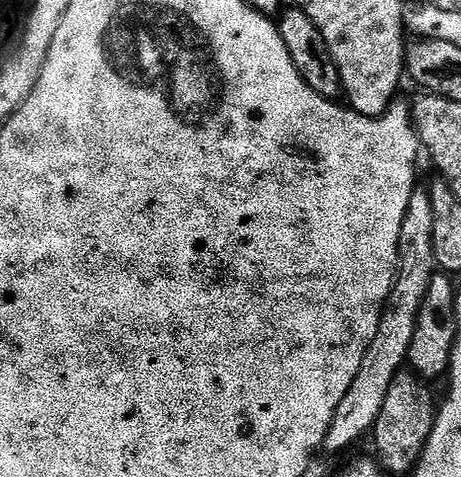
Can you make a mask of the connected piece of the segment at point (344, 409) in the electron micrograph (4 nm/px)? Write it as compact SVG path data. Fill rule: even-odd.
M416 189L409 197L405 221L401 221L401 233L397 237L395 284L383 306L377 337L373 337L369 353L365 353L365 361L361 361L361 369L357 369L353 385L349 385L349 393L345 393L341 405L337 405L337 413L333 413L333 425L329 425L329 433L323 442L326 450L347 451L358 439L366 435L368 438L374 432L381 405L385 405L385 396L389 394L389 385L393 385L399 372L404 370L409 345L413 342L413 329L417 325L417 313L421 309L425 292L429 290L429 281L436 273L431 196L426 190Z

